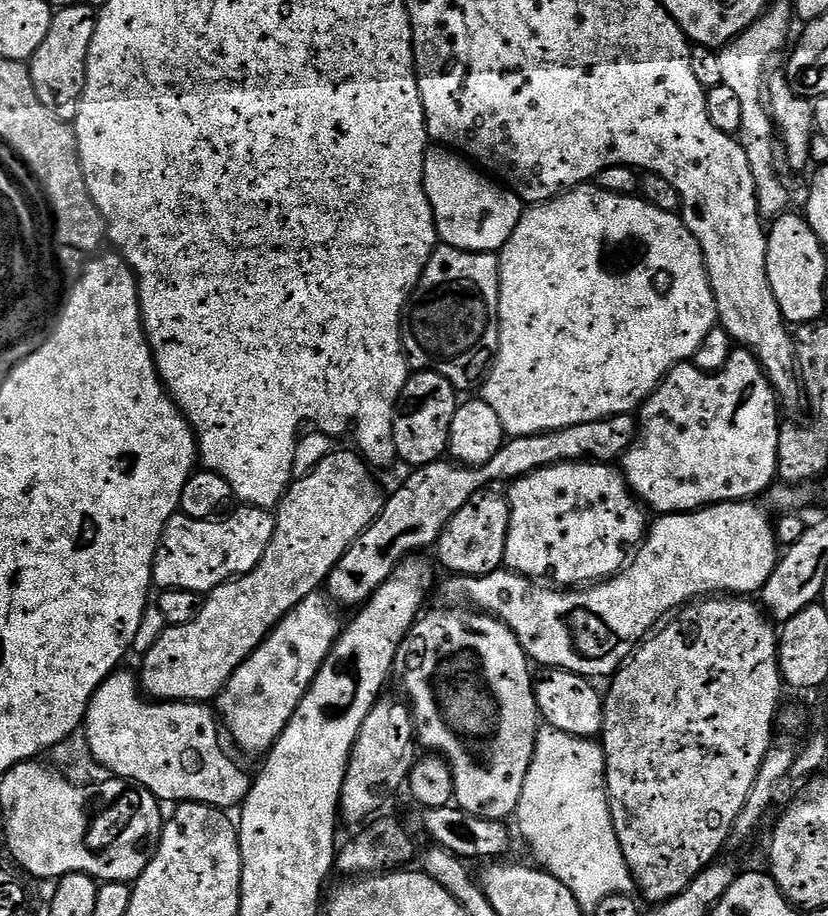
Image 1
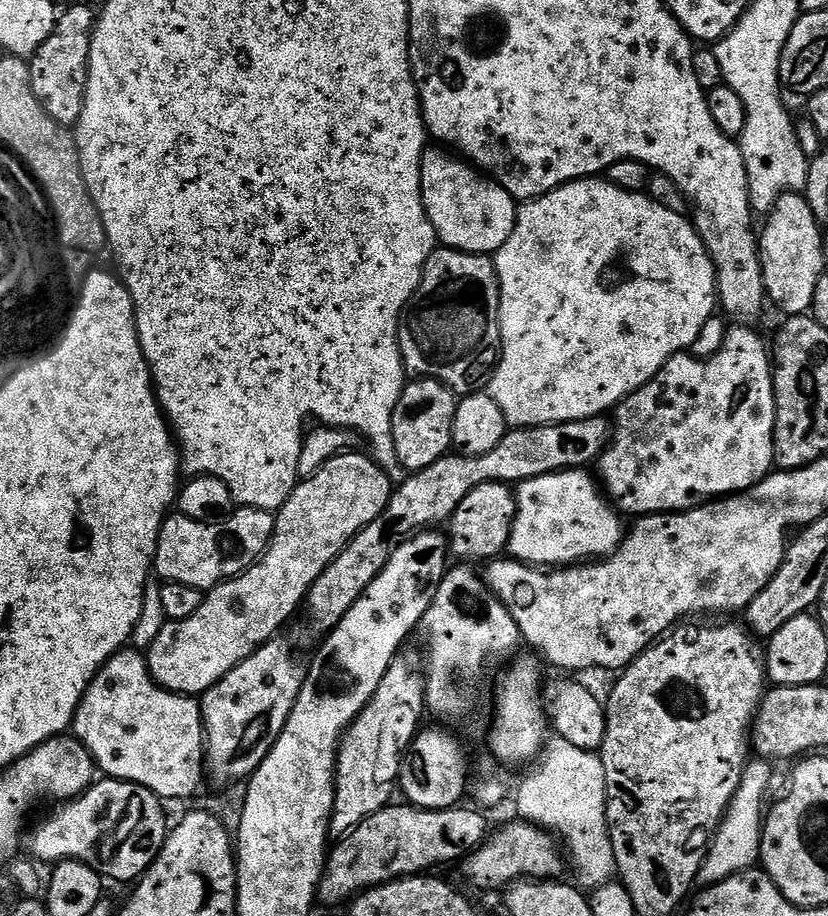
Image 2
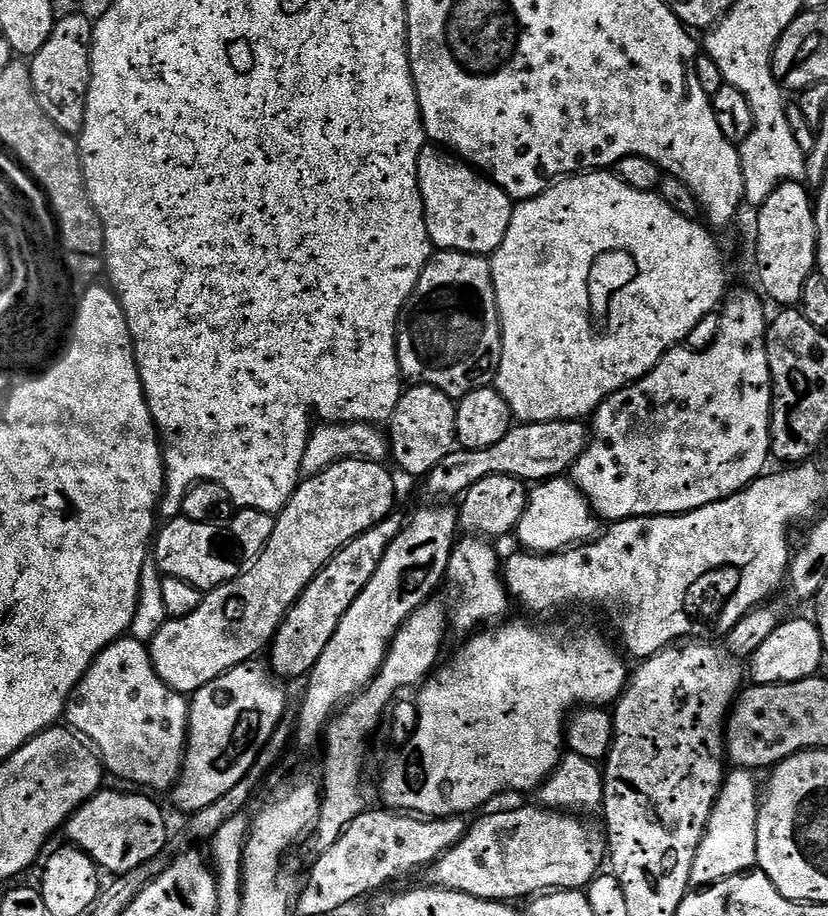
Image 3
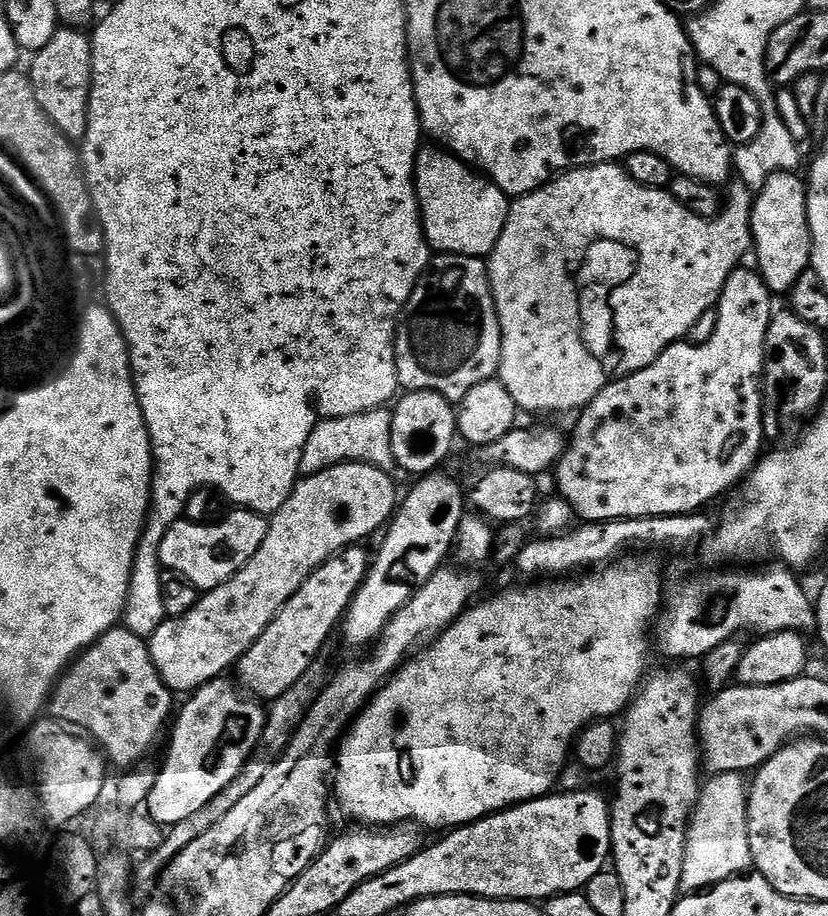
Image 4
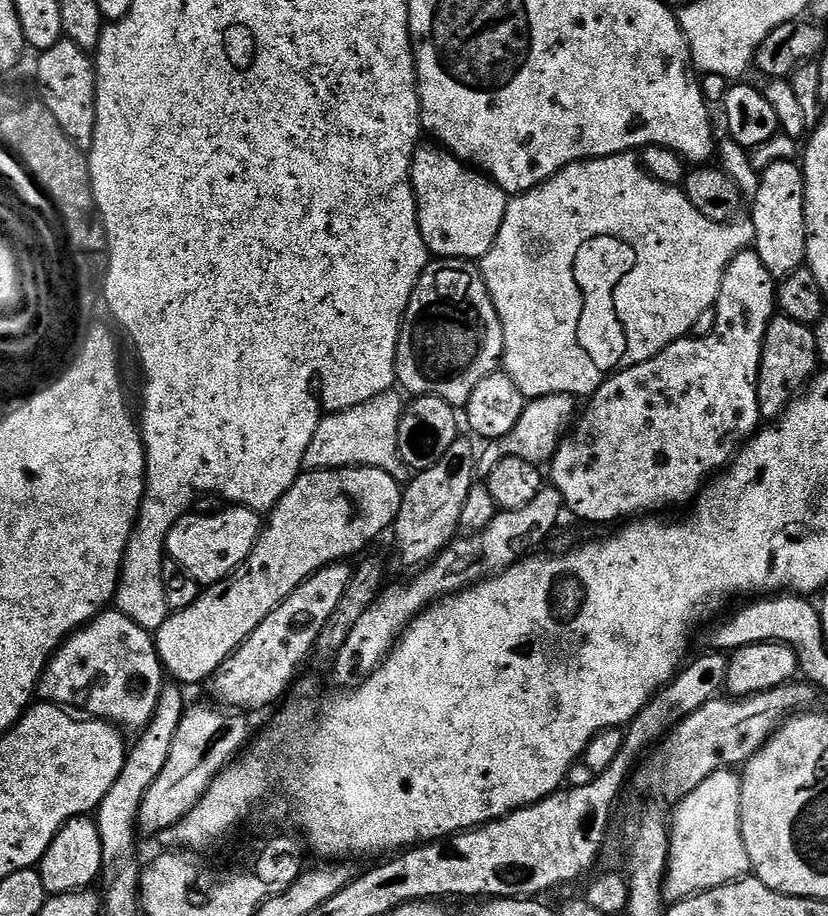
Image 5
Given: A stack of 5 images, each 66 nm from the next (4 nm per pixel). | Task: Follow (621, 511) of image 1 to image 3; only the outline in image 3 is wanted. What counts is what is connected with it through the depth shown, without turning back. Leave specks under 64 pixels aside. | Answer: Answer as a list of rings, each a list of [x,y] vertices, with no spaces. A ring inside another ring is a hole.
[[[568,478],[539,481],[528,493],[528,505],[516,527],[515,539],[520,539],[519,547],[537,554],[562,552],[577,544],[586,544],[597,539],[602,524],[590,502],[577,490]]]

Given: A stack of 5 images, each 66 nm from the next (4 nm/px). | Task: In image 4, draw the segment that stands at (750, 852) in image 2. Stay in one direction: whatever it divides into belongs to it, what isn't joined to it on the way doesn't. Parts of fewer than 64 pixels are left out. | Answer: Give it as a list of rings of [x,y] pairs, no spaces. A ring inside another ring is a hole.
[[[722,772],[711,777],[712,781],[705,783],[700,789],[700,798],[692,810],[692,818],[688,822],[688,837],[684,843],[684,861],[682,862],[682,878],[680,887],[685,893],[696,894],[701,890],[707,890],[714,884],[720,884],[724,880],[731,880],[733,876],[747,873],[753,867],[752,855],[750,854],[750,840],[748,838],[748,790],[746,780],[739,772]]]

